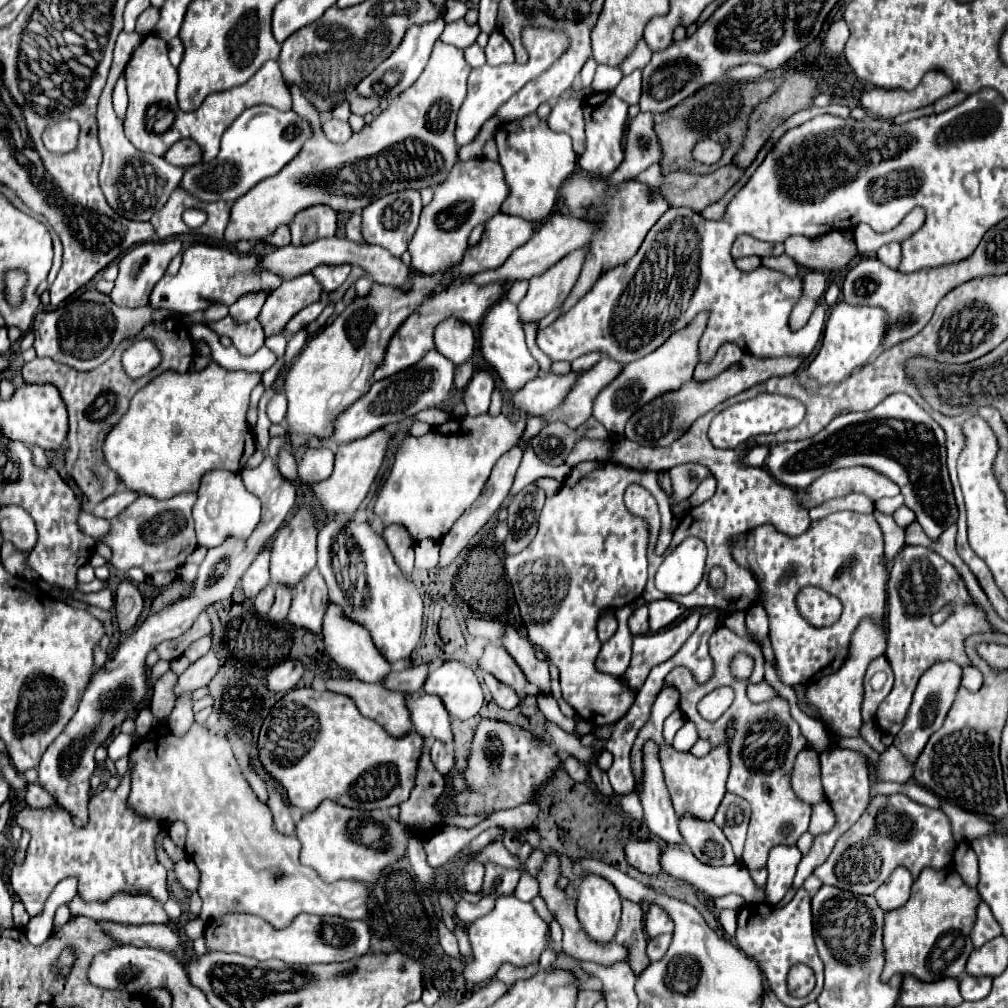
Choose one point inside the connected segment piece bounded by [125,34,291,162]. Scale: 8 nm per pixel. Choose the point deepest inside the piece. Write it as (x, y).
(154, 122)

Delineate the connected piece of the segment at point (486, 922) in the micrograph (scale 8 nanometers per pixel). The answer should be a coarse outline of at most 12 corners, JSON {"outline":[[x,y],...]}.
{"outline":[[499,896],[469,930],[465,980],[537,964],[549,926],[529,902]]}

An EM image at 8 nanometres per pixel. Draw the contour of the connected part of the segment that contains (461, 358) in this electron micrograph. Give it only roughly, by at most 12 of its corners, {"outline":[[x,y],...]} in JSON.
{"outline":[[463,320],[435,328],[435,348],[455,364],[475,352],[475,332]]}

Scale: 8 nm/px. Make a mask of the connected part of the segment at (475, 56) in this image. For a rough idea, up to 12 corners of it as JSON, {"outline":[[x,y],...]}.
{"outline":[[479,44],[465,50],[465,60],[471,68],[485,64],[485,54]]}

